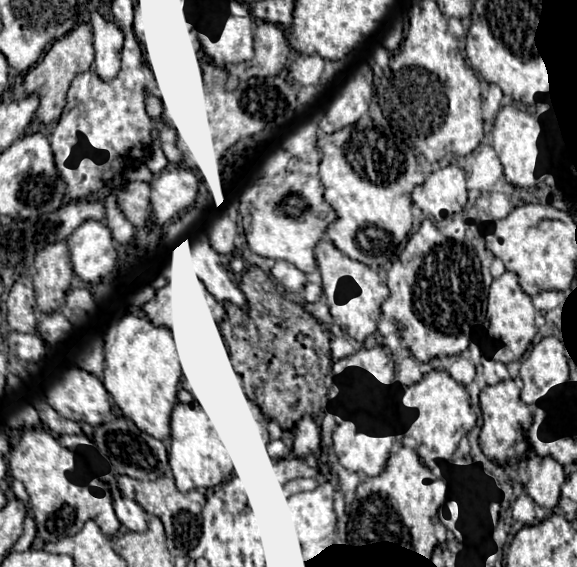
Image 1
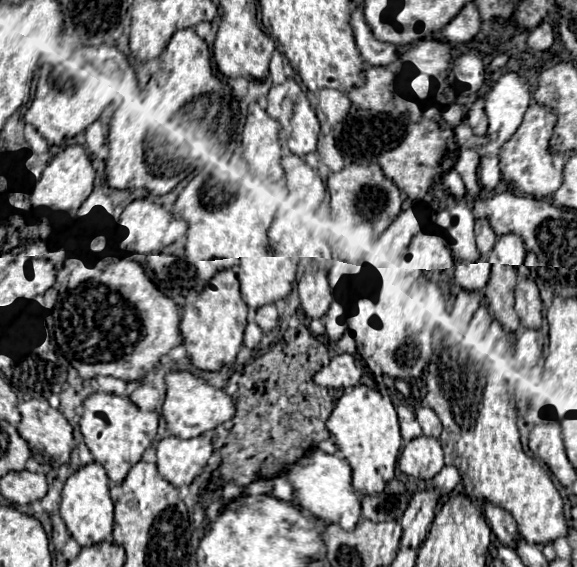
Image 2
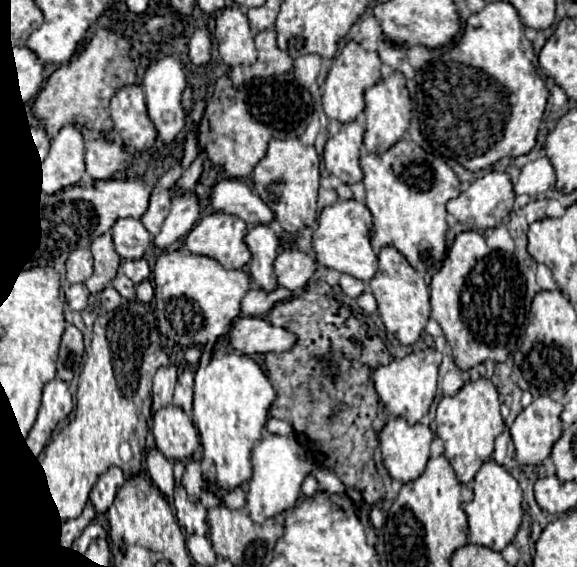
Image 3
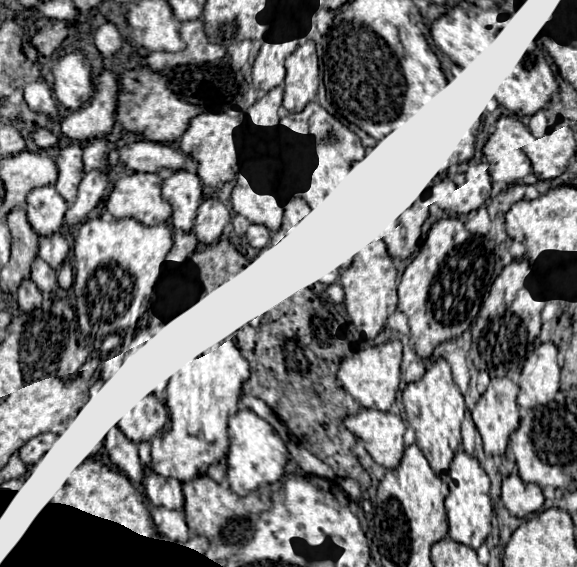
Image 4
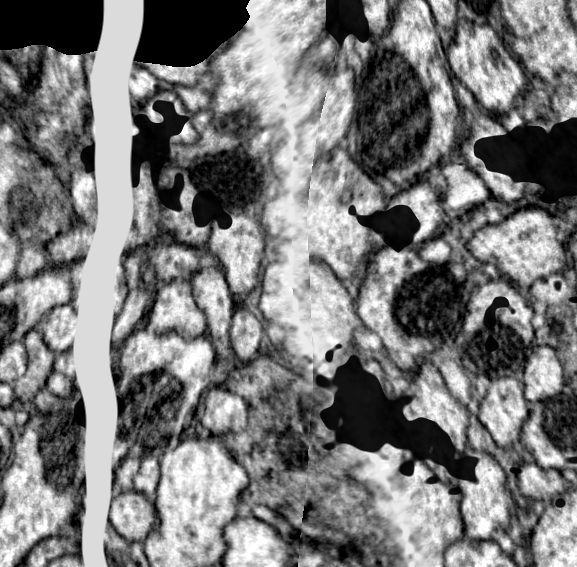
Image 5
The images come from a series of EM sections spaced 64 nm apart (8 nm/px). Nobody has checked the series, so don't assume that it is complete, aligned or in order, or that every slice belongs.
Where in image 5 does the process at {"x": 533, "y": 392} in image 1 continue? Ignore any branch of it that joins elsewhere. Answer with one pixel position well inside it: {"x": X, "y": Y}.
{"x": 543, "y": 373}

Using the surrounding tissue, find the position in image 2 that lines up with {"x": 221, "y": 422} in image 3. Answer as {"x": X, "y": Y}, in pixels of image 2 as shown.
{"x": 376, "y": 449}

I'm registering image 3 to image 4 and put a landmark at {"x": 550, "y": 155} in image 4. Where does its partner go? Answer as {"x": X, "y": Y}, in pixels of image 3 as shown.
{"x": 573, "y": 164}

